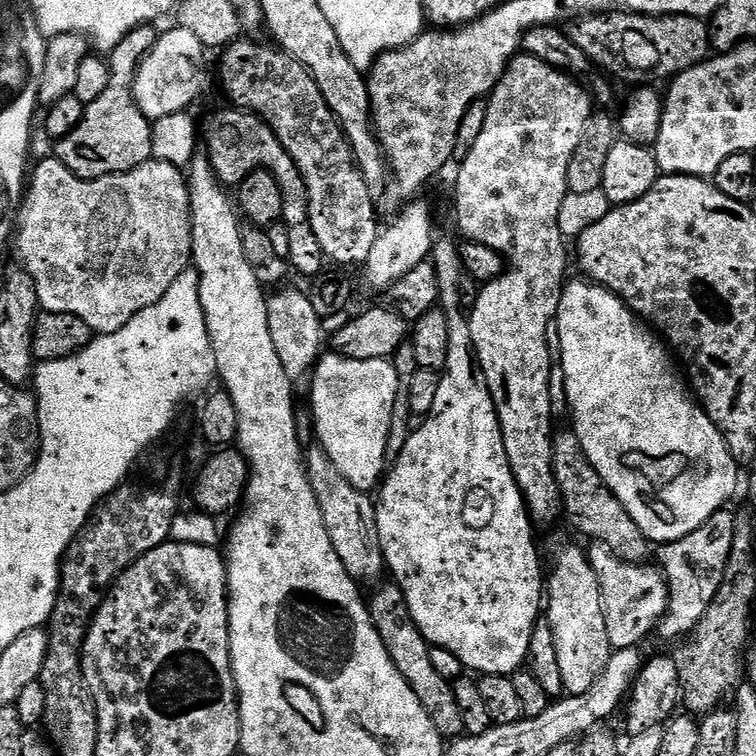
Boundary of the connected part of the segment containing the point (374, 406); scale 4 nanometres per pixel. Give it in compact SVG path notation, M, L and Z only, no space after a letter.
M324 354L319 357L311 380L310 411L315 424L315 439L324 449L328 460L341 471L346 482L362 493L371 493L381 483L386 472L384 459L388 456L388 435L392 432L392 407L396 404L396 391L399 388L401 391L402 388L402 381L396 372L395 363L391 359L355 360L335 354Z

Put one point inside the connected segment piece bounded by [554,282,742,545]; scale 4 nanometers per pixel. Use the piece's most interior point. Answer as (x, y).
(657, 450)

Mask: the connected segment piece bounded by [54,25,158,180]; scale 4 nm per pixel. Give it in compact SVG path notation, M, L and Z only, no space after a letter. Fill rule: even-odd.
M151 25L137 26L118 46L107 53L106 63L108 66L108 81L106 88L98 98L87 104L84 116L78 122L78 126L70 135L64 137L55 145L55 159L62 161L64 165L82 180L101 180L104 176L117 176L119 172L129 172L145 162L153 159L152 155L152 129L153 125L140 112L136 105L134 89L136 86L136 72L140 68L140 61L148 55L148 52L156 44L157 29Z

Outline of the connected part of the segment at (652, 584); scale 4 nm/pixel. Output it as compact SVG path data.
M602 547L587 549L588 563L598 578L600 601L604 603L606 634L613 649L643 645L648 635L657 631L660 619L668 614L668 585L655 567L622 562Z

